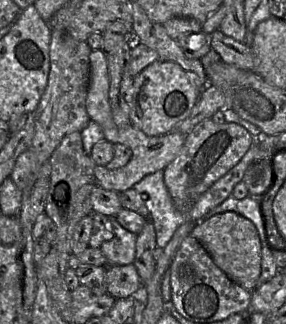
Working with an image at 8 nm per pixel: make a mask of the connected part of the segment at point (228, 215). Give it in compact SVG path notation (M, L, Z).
M227 211L197 222L190 234L210 254L215 264L235 283L252 292L261 273L261 241L255 225L235 212Z

